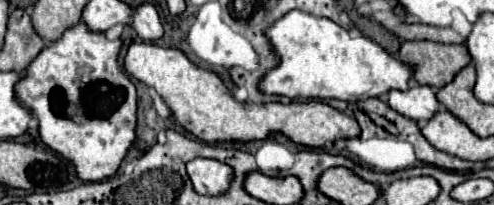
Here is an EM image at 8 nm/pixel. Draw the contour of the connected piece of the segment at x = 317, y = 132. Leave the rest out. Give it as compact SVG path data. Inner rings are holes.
M133 43L125 55L125 71L137 81L153 87L171 109L175 123L207 143L253 141L265 139L269 133L279 131L299 145L323 147L325 143L357 137L361 133L357 121L317 101L265 105L239 103L233 99L217 73L193 65L179 49L163 49L151 43Z

